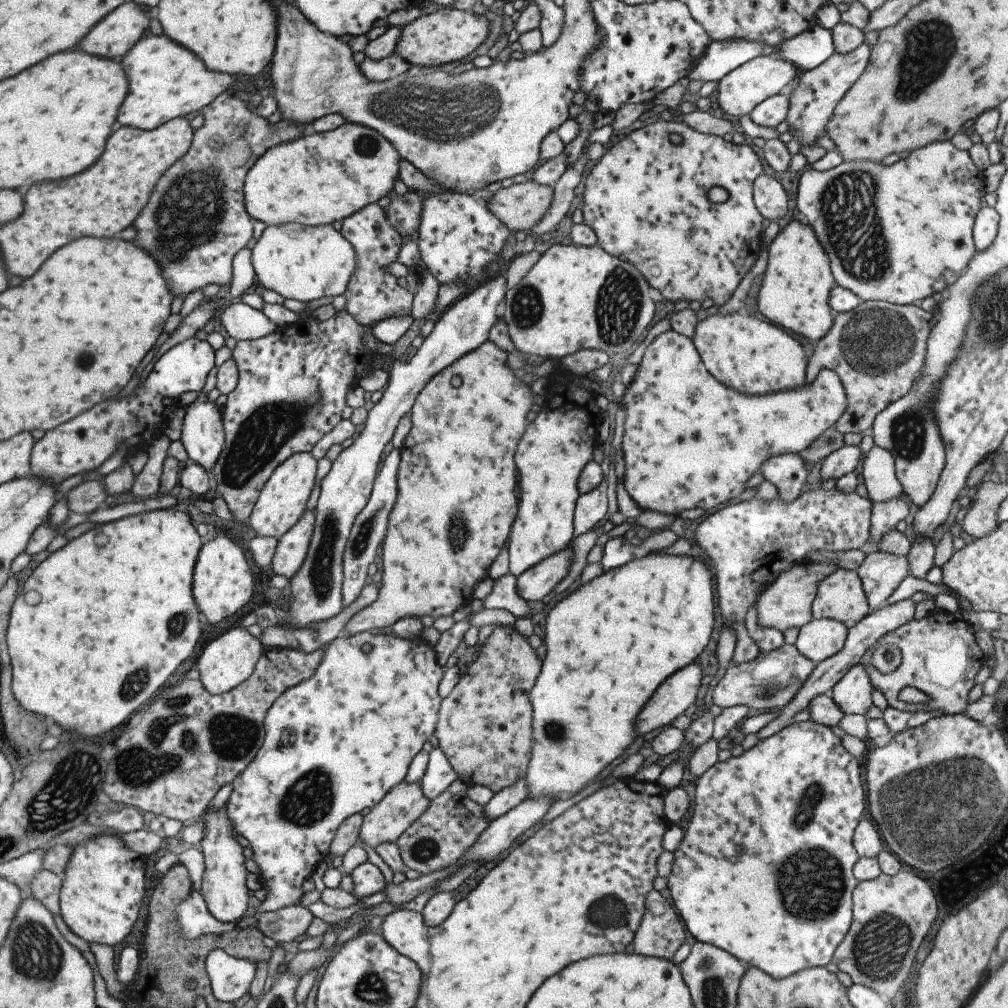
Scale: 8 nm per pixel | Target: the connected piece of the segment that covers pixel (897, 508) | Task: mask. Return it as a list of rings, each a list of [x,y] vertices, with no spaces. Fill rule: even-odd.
[[[902,497],[887,502],[872,502],[869,540],[877,544],[881,540],[879,536],[893,530],[895,524],[907,516],[907,512],[909,512],[909,503]]]

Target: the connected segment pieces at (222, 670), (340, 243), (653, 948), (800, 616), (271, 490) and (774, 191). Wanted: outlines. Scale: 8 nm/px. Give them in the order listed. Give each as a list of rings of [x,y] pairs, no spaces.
[[[235,627],[223,632],[204,646],[193,667],[199,672],[199,682],[207,694],[218,695],[235,688],[253,672],[255,662],[263,652],[259,640],[251,636],[246,629]]]
[[[299,223],[266,226],[253,248],[250,261],[255,278],[263,288],[272,290],[284,299],[308,303],[321,297],[332,298],[345,292],[347,282],[355,270],[354,248],[330,224],[325,226],[303,226]]]
[[[658,890],[645,896],[645,910],[635,930],[631,946],[639,956],[653,956],[671,961],[675,950],[683,944],[685,934],[671,904]]]
[[[806,562],[793,564],[789,570],[781,572],[756,598],[757,624],[761,628],[775,628],[781,633],[787,628],[801,628],[807,624],[812,619],[810,604],[816,596],[817,584],[837,569],[838,567],[826,562]]]
[[[295,453],[288,456],[269,475],[266,483],[254,502],[246,525],[254,532],[253,536],[275,538],[277,540],[291,528],[305,510],[307,498],[315,486],[317,459],[311,453]]]
[[[761,173],[752,182],[752,201],[762,218],[769,221],[779,220],[787,212],[787,196],[781,184]]]

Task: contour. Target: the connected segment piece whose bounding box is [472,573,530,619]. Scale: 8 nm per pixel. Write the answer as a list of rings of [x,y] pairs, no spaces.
[[[507,573],[494,580],[491,592],[483,598],[480,606],[474,606],[472,612],[484,608],[503,608],[508,610],[515,618],[526,618],[530,613],[527,602],[517,594],[516,578]]]

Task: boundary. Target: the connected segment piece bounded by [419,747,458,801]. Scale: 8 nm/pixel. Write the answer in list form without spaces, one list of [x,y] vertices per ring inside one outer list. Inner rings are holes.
[[[439,747],[431,749],[428,752],[428,763],[425,772],[419,781],[419,786],[421,786],[423,794],[427,796],[427,800],[433,800],[457,778],[457,774],[453,772],[453,768],[451,768]]]

